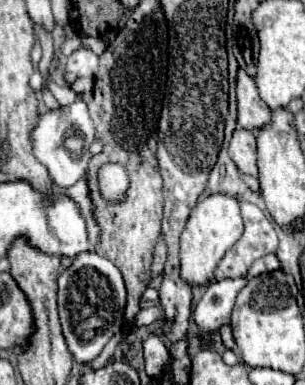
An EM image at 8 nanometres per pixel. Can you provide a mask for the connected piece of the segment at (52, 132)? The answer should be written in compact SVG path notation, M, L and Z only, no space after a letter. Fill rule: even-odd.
M79 99L77 103L69 107L61 107L59 111L45 111L39 117L37 127L31 133L33 141L33 153L35 157L49 169L53 181L67 189L75 185L87 171L87 163L91 159L89 147L93 143L93 121L87 111L87 103Z

